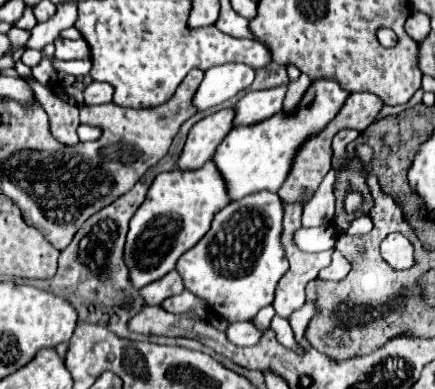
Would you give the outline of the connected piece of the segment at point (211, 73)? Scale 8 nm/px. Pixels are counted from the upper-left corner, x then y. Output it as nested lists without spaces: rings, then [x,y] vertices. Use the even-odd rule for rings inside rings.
[[[226,63],[206,71],[202,85],[194,95],[198,111],[206,111],[224,103],[240,91],[246,91],[254,81],[254,69],[244,63]]]

